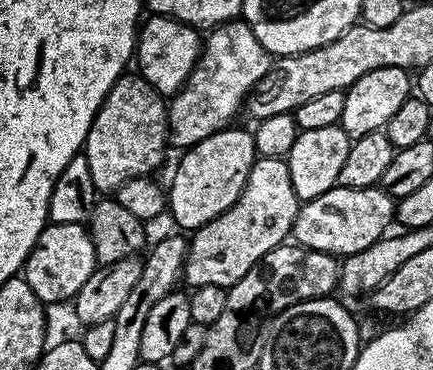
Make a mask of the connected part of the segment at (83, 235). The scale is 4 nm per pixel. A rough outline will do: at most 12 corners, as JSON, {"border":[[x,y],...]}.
{"border":[[48,223],[21,275],[44,303],[74,299],[96,271],[83,225]]}

